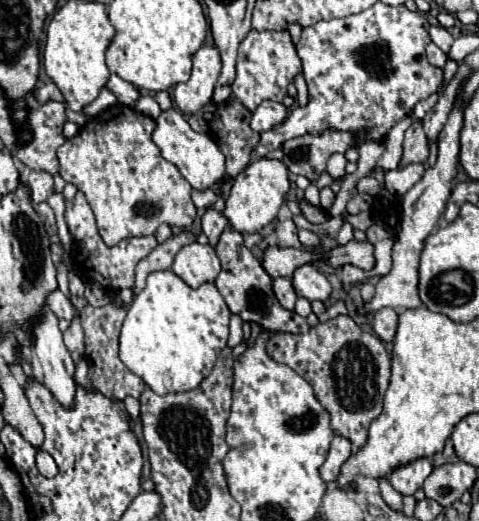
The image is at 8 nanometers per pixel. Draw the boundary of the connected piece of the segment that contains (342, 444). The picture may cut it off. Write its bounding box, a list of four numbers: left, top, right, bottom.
[320,435,352,483]

